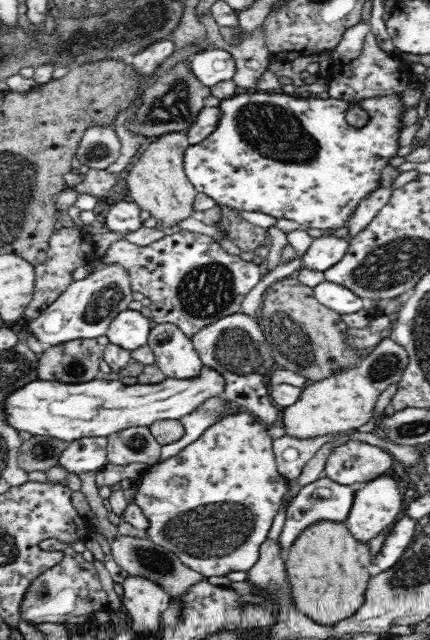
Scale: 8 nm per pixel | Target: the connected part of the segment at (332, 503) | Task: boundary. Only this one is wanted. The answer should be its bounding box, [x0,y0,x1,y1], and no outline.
[279,477,355,556]

